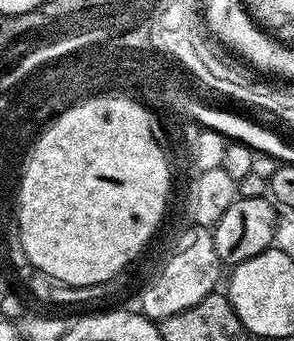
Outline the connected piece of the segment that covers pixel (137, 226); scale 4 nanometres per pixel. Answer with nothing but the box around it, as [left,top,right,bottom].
[23,98,172,286]

